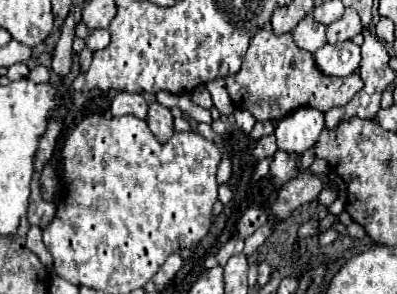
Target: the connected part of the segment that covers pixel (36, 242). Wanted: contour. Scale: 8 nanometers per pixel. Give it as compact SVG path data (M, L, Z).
M36 225L30 227L28 237L26 237L26 247L28 247L32 253L38 255L38 259L42 261L42 265L52 267L52 255L48 253L48 249L46 249L44 243L42 243L42 229L40 229L40 227L36 227Z

